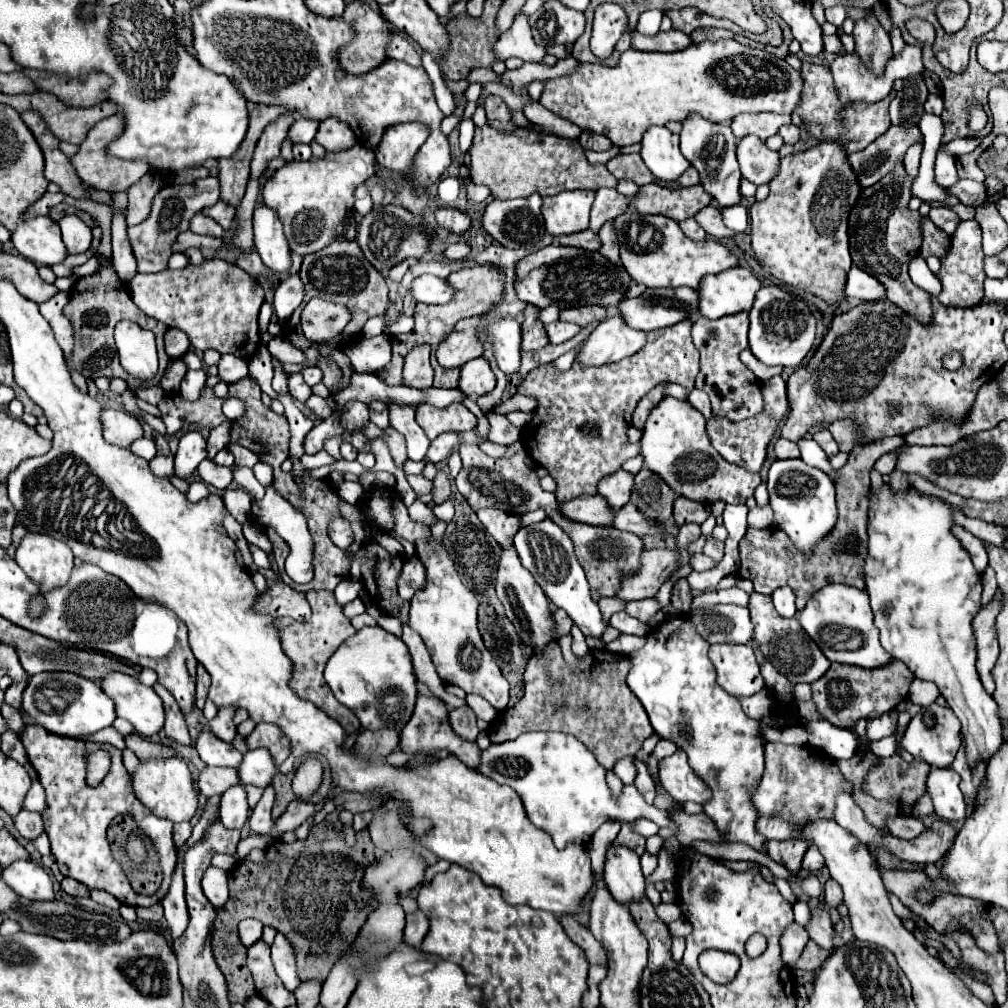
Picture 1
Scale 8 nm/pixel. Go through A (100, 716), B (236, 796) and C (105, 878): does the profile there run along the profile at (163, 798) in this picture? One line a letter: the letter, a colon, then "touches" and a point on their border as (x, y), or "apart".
A: apart
B: apart
C: touches (146, 805)

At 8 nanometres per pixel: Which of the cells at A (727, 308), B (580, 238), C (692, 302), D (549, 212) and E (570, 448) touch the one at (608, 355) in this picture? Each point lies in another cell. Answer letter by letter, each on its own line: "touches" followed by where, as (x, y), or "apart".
A: apart
B: apart
C: touches (628, 324)
D: apart
E: touches (614, 361)

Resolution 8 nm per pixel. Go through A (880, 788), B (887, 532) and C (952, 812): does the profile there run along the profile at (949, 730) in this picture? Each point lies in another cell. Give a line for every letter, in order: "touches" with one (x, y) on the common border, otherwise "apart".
A: touches (924, 761)
B: touches (959, 724)
C: touches (941, 767)

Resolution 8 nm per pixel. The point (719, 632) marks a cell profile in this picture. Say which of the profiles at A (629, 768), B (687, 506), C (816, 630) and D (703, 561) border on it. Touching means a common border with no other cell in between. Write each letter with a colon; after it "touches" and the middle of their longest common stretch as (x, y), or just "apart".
A: apart
B: apart
C: apart
D: apart

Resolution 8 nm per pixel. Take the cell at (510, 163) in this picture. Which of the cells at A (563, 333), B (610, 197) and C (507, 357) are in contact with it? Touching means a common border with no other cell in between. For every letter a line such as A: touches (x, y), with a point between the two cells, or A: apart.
A: apart
B: touches (606, 187)
C: apart

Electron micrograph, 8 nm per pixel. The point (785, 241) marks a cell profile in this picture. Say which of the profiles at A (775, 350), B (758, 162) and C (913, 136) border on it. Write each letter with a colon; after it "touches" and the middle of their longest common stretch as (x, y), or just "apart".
A: touches (782, 285)
B: touches (777, 171)
C: touches (854, 172)

